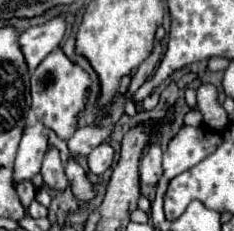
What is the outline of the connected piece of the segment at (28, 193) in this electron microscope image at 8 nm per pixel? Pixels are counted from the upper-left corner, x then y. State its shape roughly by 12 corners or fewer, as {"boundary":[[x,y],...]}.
{"boundary":[[31,182],[17,186],[21,204],[27,208],[35,198]]}

